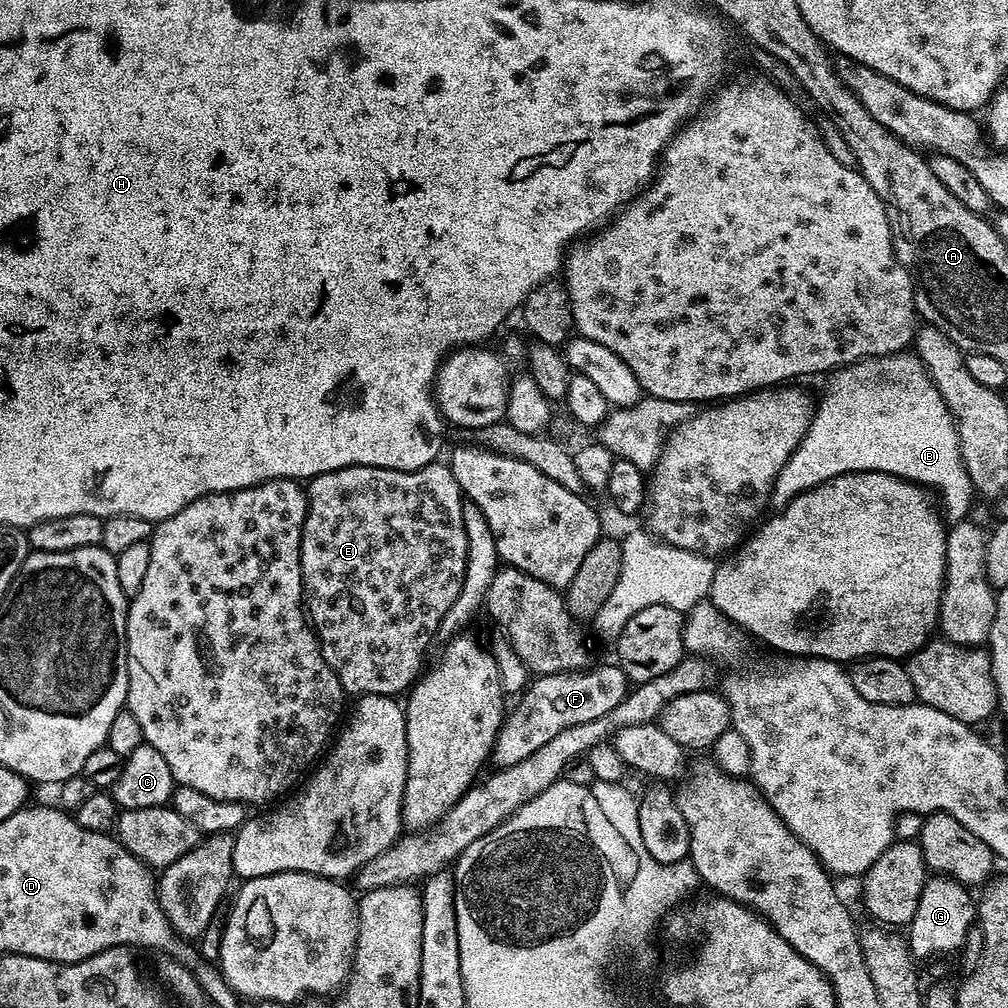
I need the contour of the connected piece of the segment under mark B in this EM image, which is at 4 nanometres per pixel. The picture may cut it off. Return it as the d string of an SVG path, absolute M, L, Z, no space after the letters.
M907 351L898 352L894 356L879 356L875 360L849 364L846 368L833 371L830 379L829 392L821 404L819 401L806 438L778 474L770 497L773 505L786 505L803 492L809 492L811 488L817 488L842 474L885 472L909 480L912 484L919 484L922 488L934 490L942 505L943 515L949 521L965 519L971 513L968 511L972 508L972 500L974 501L974 489L963 462L956 423L948 412L946 402L942 402L942 394L928 377L928 371L924 369L919 356Z

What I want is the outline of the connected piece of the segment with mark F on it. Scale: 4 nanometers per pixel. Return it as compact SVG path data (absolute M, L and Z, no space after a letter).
M618 664L613 666L600 666L597 670L594 668L583 669L579 672L559 672L556 675L546 675L535 677L531 684L524 690L519 697L518 706L505 717L505 722L500 730L499 738L496 740L496 746L493 749L492 760L498 764L497 767L506 769L518 762L525 761L535 750L550 742L556 734L562 730L569 729L570 726L581 725L582 722L594 721L595 718L602 717L610 710L618 706L630 691L630 679L628 674Z

